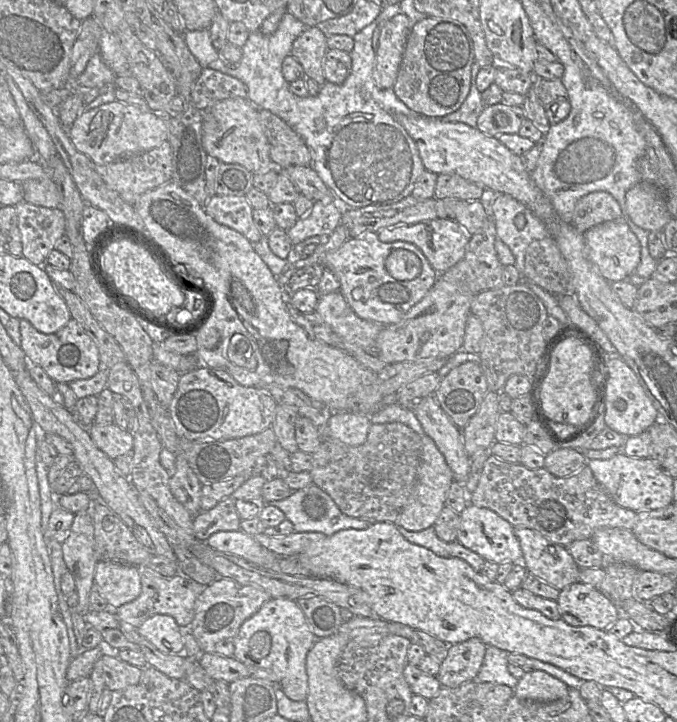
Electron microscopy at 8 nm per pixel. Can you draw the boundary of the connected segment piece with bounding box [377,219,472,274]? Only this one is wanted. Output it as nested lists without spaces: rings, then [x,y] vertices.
[[[435,219],[412,225],[383,228],[377,231],[377,236],[384,243],[403,241],[415,245],[422,251],[433,269],[438,274],[442,274],[463,259],[467,244],[472,235],[456,221]]]

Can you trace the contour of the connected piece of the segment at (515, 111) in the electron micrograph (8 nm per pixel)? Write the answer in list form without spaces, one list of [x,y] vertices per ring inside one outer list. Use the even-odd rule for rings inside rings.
[[[498,103],[486,106],[477,119],[476,128],[485,135],[499,137],[503,134],[518,134],[526,120],[520,106]]]

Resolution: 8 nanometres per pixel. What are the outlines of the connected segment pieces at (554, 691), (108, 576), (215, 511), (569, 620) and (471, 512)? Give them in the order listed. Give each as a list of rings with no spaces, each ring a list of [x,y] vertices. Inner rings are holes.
[[[527,670],[518,679],[514,696],[534,702],[549,703],[565,697],[570,688],[562,681],[540,670]]]
[[[98,561],[94,582],[98,592],[115,610],[134,601],[142,590],[140,567],[113,561]]]
[[[233,497],[225,498],[212,509],[194,515],[194,536],[206,542],[216,532],[239,530],[241,518],[236,510],[235,501]]]
[[[580,582],[562,589],[556,602],[561,619],[570,626],[605,630],[621,617],[609,598],[591,585]]]
[[[471,503],[459,514],[461,523],[457,542],[480,555],[485,561],[501,564],[504,562],[521,563],[523,554],[514,527],[497,513]]]

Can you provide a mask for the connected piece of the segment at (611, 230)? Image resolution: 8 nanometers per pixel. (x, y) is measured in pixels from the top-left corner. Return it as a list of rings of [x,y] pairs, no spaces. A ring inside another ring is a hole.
[[[618,219],[596,225],[584,233],[586,252],[596,270],[608,282],[627,280],[641,259],[641,247],[627,219]]]

